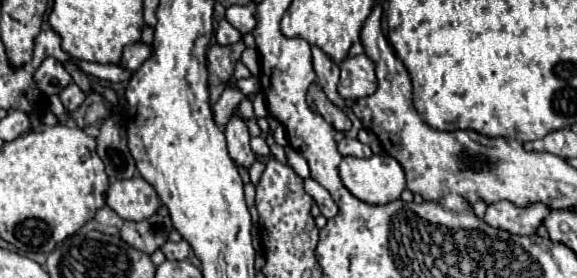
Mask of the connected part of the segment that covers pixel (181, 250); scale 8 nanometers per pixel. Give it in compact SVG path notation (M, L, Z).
M185 240L181 242L165 242L161 246L163 254L167 256L167 260L185 260L189 254L189 244Z

